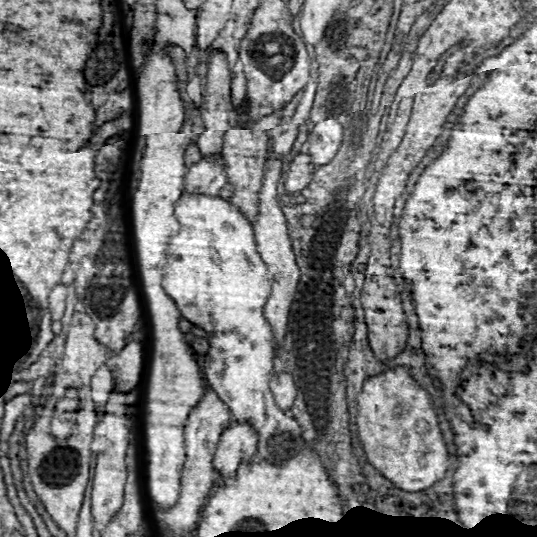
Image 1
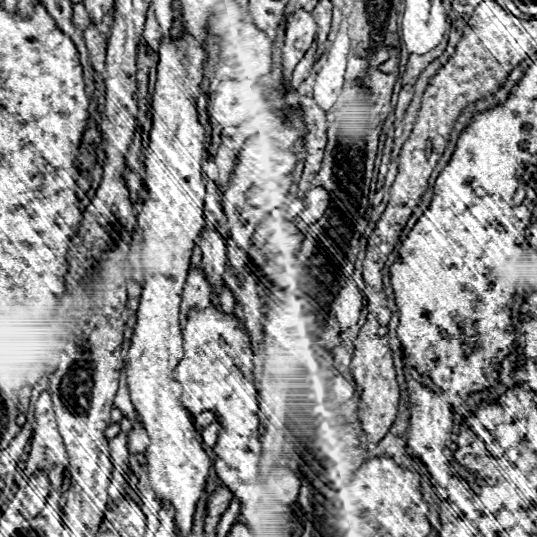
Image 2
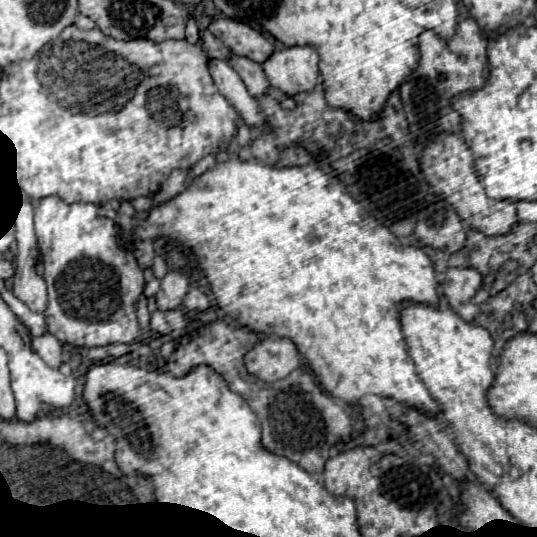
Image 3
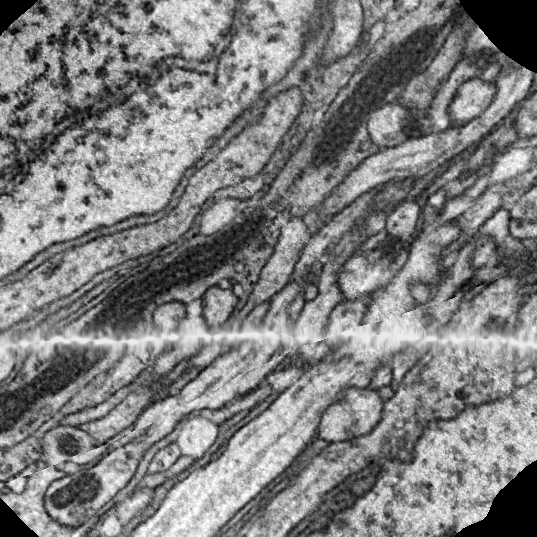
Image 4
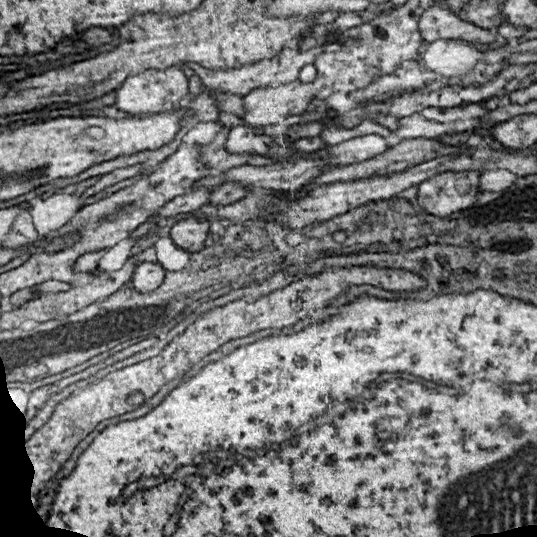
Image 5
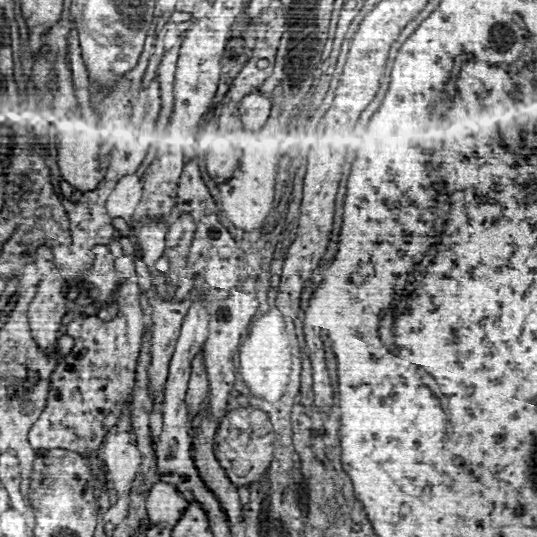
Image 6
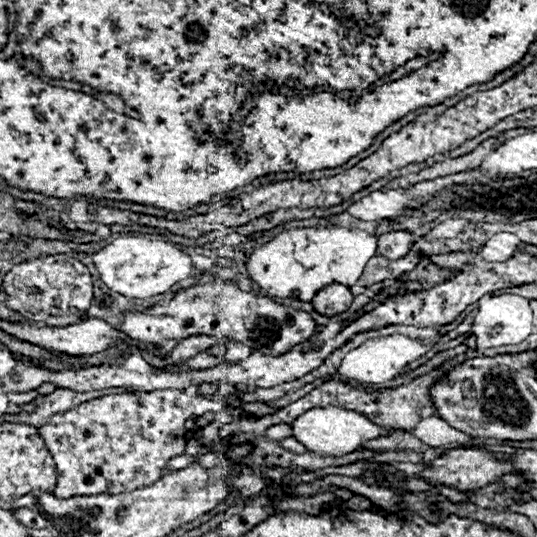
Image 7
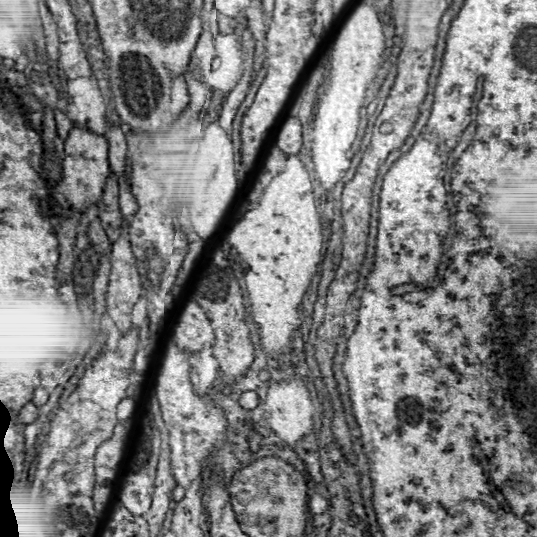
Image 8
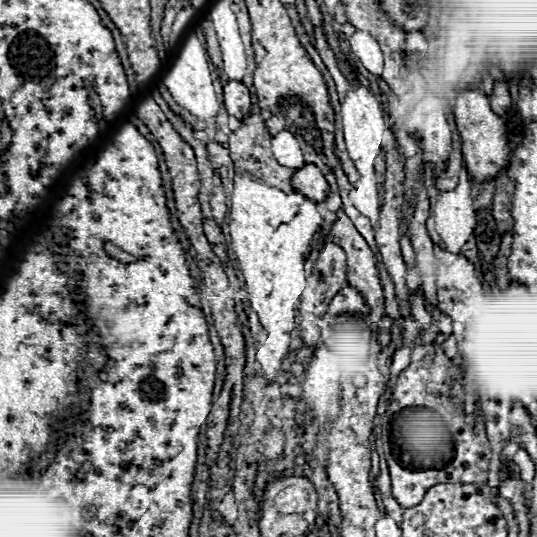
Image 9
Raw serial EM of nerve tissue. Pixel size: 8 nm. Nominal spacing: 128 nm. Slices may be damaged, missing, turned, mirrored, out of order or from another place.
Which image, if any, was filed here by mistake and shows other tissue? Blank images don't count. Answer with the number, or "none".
3

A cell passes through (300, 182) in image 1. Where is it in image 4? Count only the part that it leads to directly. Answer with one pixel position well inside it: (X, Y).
(219, 303)

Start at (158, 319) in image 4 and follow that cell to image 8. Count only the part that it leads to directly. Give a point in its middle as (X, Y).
(289, 139)

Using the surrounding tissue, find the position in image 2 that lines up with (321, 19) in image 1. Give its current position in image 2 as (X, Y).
(330, 82)

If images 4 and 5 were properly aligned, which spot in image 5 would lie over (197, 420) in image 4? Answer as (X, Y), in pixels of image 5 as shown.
(60, 219)

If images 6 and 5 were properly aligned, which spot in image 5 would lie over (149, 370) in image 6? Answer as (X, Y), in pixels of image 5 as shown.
(369, 102)

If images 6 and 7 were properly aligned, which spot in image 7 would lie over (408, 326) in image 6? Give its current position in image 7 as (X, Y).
(170, 100)

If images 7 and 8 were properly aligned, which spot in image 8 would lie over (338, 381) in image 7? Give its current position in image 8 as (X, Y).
(200, 232)

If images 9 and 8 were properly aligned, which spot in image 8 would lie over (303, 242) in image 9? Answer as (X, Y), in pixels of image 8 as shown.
(239, 267)

